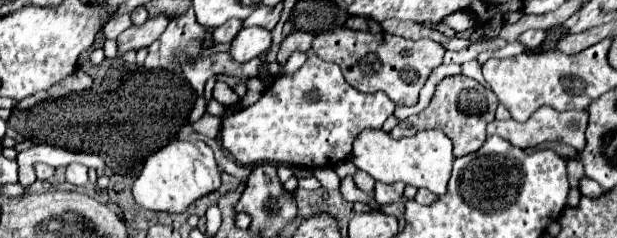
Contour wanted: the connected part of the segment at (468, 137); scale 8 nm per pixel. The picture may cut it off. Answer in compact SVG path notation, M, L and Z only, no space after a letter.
M466 75L444 77L436 87L436 93L434 93L430 105L422 113L408 117L404 123L396 125L390 131L390 135L394 139L400 139L400 137L410 137L418 131L440 129L454 143L454 157L462 157L462 155L474 153L476 149L482 147L482 143L486 141L486 125L494 119L496 107L498 107L498 99L492 89L478 85L474 79L470 79Z

